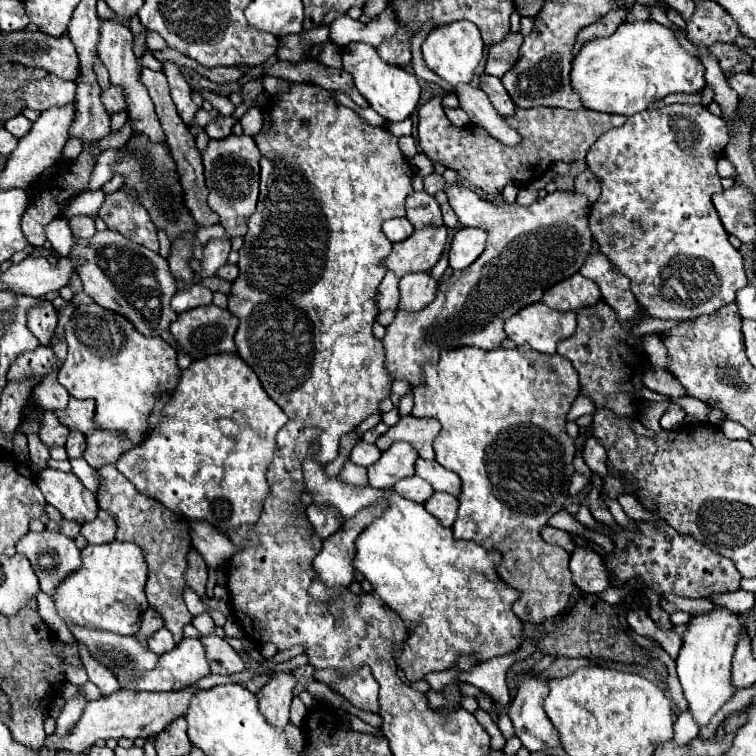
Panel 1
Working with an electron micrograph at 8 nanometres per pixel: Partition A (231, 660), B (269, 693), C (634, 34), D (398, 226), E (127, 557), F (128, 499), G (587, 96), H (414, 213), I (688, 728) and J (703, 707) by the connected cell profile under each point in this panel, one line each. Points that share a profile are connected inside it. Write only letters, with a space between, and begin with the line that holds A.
A
B
C G
D
E
F
H
I
J

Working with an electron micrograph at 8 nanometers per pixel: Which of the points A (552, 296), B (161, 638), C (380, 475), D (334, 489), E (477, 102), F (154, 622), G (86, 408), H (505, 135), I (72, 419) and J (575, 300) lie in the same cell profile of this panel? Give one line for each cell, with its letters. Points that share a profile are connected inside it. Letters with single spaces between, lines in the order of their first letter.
A J
B
C
D
E H
F
G I

